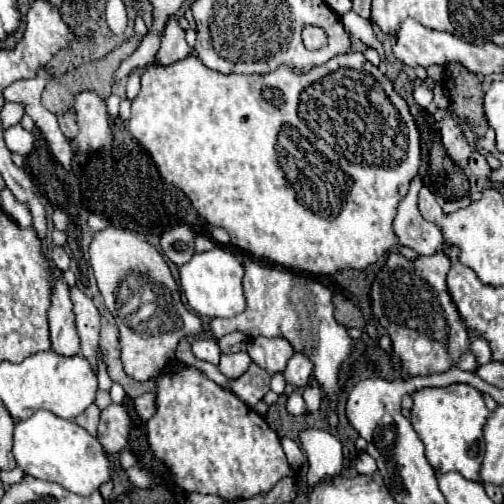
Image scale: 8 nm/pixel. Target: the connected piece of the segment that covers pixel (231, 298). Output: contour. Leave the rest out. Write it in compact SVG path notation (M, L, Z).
M216 246L208 252L194 254L192 260L180 268L180 286L186 294L188 306L196 314L208 318L230 318L246 308L246 300L242 296L242 276L242 262L230 250Z

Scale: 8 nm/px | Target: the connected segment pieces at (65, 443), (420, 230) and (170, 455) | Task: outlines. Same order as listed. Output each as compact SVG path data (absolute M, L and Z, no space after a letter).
M36 410L30 418L22 420L14 428L14 458L18 466L40 480L62 484L66 490L90 496L102 484L116 478L114 456L108 454L96 436L78 426L72 420L64 420L50 410Z
M416 174L414 180L410 182L410 190L406 198L398 206L394 232L402 246L408 246L418 254L434 254L440 250L444 236L442 236L442 230L436 224L424 220L418 210L416 198L418 198L420 186L422 186L422 178L420 174Z
M180 364L174 372L158 380L156 396L158 412L148 420L148 444L154 456L176 474L176 482L186 492L218 494L232 502L268 492L280 478L294 477L295 473L286 460L280 440L276 432L268 428L264 416L248 408L230 390L224 390L208 380L200 370Z

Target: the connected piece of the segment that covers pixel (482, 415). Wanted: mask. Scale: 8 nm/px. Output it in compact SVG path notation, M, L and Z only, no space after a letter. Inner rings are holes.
M450 384L446 388L422 388L412 394L412 424L426 446L426 458L438 472L460 472L466 480L480 478L484 456L482 426L488 418L483 394L470 384Z

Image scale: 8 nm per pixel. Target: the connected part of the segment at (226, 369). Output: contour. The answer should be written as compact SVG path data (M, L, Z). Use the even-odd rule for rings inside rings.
M236 352L236 354L222 354L220 356L220 372L224 374L224 376L228 376L230 380L236 380L236 378L240 378L244 372L246 372L246 368L250 366L250 356L248 356L248 352Z

